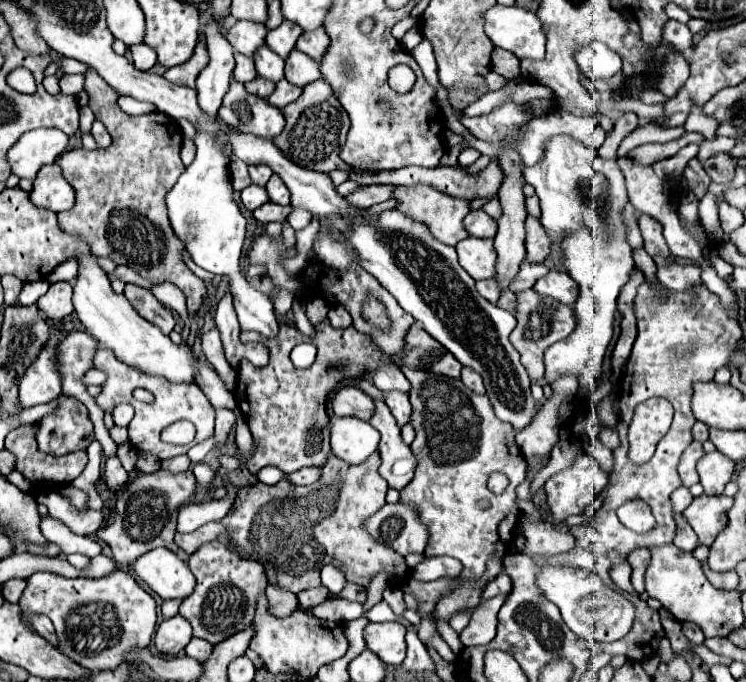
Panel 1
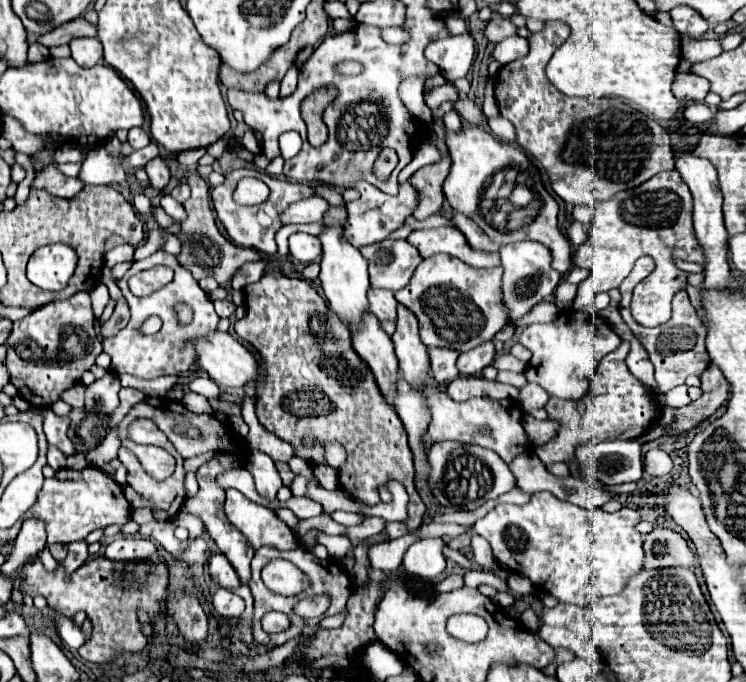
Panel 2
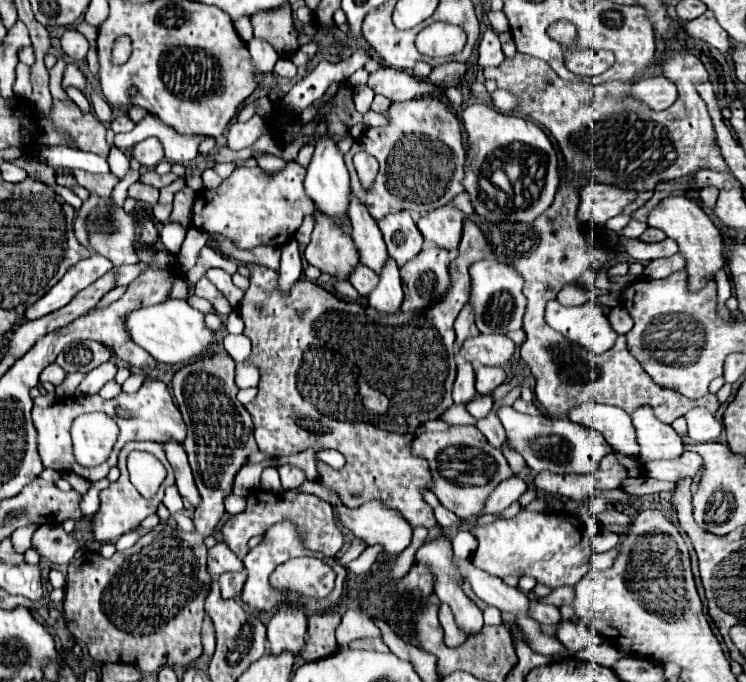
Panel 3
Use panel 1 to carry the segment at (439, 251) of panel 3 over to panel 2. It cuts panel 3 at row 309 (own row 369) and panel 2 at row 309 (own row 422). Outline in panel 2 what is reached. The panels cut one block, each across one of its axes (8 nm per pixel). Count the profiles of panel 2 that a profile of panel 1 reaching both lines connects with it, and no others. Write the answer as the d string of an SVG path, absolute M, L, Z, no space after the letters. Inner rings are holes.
M448 254L424 258L410 284L396 292L396 300L408 306L420 322L420 338L426 346L472 350L490 342L508 324L508 310L502 304L502 268L476 270Z

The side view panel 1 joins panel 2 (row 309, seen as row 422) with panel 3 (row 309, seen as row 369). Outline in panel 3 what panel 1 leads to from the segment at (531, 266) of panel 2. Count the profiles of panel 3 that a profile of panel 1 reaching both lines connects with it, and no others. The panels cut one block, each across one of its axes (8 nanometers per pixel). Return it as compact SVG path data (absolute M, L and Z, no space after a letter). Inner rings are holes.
M480 260L470 266L470 300L474 310L476 328L482 334L506 334L510 330L522 328L522 316L526 308L526 298L522 294L520 274L506 264L496 260Z

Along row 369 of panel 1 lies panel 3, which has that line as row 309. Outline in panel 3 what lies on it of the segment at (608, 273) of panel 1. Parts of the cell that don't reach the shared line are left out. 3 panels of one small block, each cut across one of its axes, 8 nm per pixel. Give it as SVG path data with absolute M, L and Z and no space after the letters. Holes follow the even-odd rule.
M550 300L546 304L546 322L550 328L562 332L562 336L582 344L594 354L610 350L618 336L610 328L602 308L594 302L584 306L562 306L558 300Z

